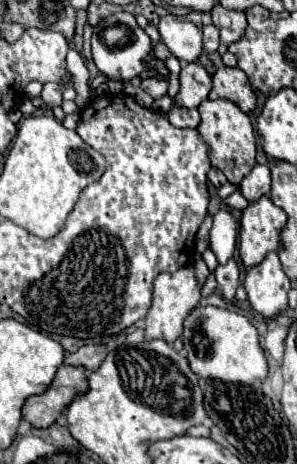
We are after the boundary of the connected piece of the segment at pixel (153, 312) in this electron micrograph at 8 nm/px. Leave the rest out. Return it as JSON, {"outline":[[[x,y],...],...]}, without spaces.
{"outline":[[[183,266],[173,274],[159,274],[155,278],[155,292],[153,292],[153,304],[145,318],[145,338],[155,340],[161,338],[167,344],[173,344],[183,334],[183,320],[191,314],[191,308],[195,308],[201,300],[201,286],[195,276],[193,266]]]}

